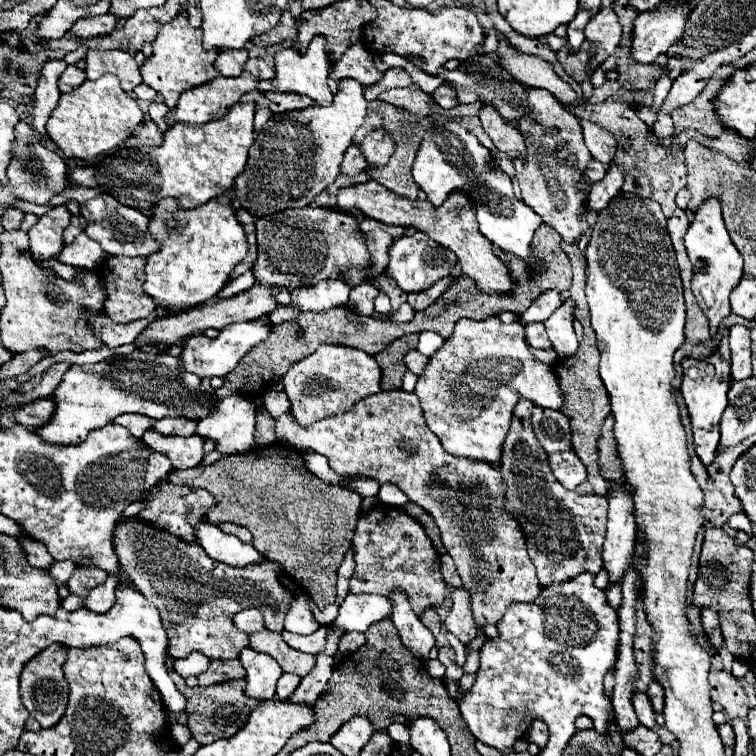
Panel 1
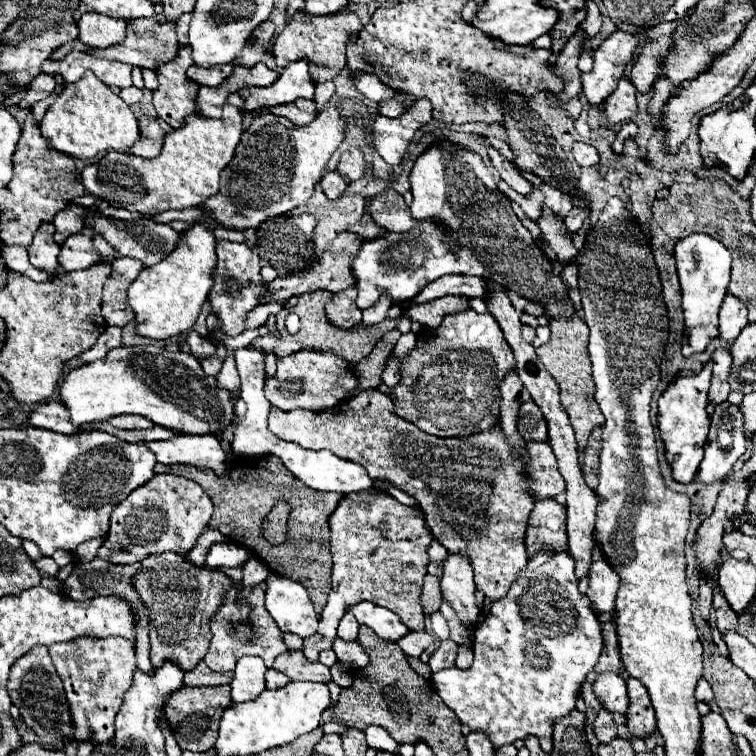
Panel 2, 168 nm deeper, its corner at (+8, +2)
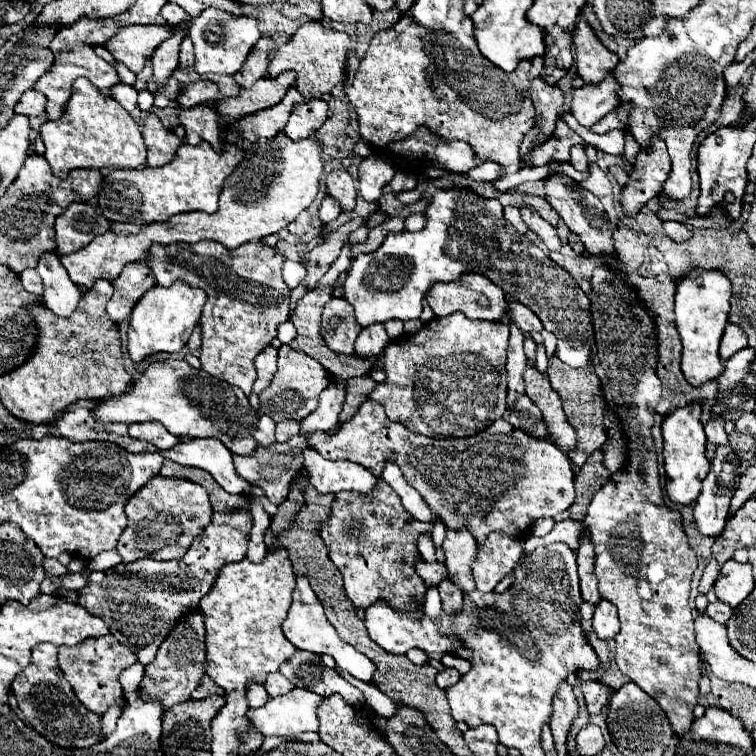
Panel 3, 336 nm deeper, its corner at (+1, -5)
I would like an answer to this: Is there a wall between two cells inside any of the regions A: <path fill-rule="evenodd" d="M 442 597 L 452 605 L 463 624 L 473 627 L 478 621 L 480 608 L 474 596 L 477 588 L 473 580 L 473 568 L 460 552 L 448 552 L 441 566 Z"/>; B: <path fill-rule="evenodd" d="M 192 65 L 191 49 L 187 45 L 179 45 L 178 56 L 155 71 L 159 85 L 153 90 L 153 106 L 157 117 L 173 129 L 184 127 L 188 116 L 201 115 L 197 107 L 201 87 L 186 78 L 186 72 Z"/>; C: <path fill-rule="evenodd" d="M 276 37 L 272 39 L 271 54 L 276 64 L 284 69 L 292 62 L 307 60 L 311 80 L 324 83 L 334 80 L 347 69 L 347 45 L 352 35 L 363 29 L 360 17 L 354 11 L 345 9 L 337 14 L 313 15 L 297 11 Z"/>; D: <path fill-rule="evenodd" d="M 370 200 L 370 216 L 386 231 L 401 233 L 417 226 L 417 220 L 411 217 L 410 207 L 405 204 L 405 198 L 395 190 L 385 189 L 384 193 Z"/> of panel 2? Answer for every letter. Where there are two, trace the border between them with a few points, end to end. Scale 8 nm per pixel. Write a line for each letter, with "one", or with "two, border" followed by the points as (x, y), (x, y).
A: one
B: one
C: one
D: one

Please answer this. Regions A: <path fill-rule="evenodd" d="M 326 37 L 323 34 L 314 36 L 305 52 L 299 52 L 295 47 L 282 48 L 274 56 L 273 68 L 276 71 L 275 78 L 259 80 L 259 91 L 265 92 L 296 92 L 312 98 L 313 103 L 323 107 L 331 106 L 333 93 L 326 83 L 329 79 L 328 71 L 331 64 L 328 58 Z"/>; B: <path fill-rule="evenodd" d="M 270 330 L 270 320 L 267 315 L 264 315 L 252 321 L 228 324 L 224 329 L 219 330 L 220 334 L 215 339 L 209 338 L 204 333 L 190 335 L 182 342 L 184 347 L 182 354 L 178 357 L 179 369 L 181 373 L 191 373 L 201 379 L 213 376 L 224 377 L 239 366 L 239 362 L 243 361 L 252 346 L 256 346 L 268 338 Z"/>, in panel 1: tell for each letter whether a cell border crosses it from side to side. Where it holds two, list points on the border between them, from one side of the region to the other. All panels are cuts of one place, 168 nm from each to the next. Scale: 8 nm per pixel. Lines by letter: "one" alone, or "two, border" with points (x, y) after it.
A: one
B: one

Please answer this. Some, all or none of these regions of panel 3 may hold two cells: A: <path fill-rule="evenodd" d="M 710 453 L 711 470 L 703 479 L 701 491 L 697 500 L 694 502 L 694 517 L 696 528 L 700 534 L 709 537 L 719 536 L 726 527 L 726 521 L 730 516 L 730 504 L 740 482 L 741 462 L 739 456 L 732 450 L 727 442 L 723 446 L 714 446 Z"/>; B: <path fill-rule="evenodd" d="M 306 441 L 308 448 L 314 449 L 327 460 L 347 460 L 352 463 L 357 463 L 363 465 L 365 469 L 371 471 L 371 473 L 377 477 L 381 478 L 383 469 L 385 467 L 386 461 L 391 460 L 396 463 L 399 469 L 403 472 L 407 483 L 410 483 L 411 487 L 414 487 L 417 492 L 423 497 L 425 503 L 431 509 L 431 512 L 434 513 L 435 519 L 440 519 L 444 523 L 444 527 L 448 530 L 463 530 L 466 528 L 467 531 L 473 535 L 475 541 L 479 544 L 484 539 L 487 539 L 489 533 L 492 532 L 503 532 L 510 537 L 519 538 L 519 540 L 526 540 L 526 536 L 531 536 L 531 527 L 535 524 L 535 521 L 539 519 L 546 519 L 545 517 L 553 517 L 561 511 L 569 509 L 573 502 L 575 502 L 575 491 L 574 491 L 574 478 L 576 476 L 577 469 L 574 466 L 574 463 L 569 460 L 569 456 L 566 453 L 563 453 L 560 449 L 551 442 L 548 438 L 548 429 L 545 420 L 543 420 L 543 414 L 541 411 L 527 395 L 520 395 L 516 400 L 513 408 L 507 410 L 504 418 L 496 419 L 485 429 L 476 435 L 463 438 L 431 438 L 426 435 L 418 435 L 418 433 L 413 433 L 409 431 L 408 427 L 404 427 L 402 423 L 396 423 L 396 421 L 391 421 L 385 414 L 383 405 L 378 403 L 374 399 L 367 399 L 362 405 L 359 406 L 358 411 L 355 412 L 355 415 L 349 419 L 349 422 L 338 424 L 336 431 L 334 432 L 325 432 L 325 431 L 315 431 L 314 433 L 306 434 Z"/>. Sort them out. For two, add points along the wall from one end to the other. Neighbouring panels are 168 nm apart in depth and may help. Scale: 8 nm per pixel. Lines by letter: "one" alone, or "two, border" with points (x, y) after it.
A: one
B: two, border (504, 418), (530, 436), (547, 438)

